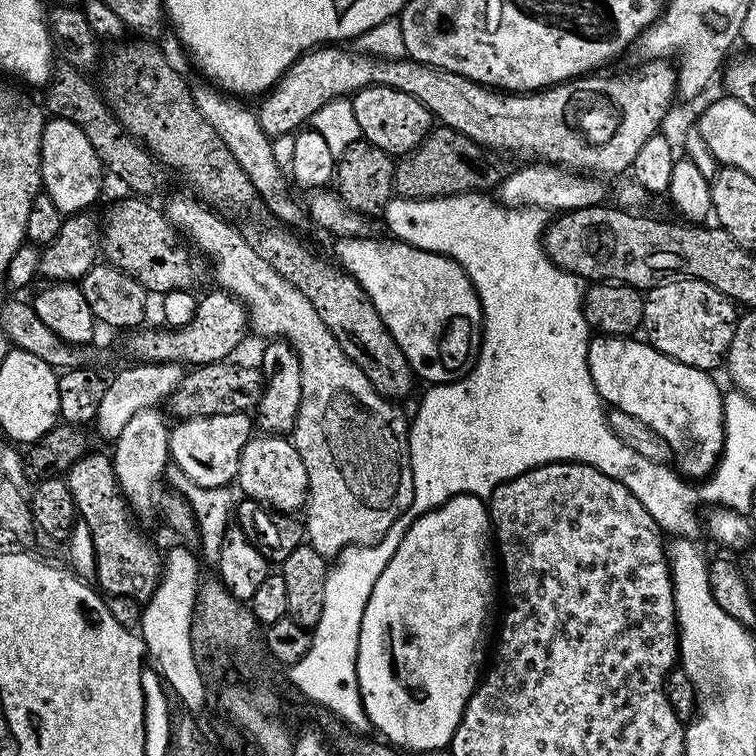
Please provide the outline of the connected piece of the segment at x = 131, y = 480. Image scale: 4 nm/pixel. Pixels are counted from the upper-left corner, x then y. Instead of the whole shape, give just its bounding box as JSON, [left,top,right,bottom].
[110,407,170,517]

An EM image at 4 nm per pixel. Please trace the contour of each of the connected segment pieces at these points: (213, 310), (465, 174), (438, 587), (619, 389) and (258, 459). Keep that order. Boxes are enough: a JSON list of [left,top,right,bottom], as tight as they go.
[[128,290,249,366],[395,126,514,202],[356,496,498,754],[588,334,724,478],[235,434,308,514]]

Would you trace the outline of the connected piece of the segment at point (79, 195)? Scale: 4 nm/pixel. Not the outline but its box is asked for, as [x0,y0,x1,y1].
[40,119,106,214]

